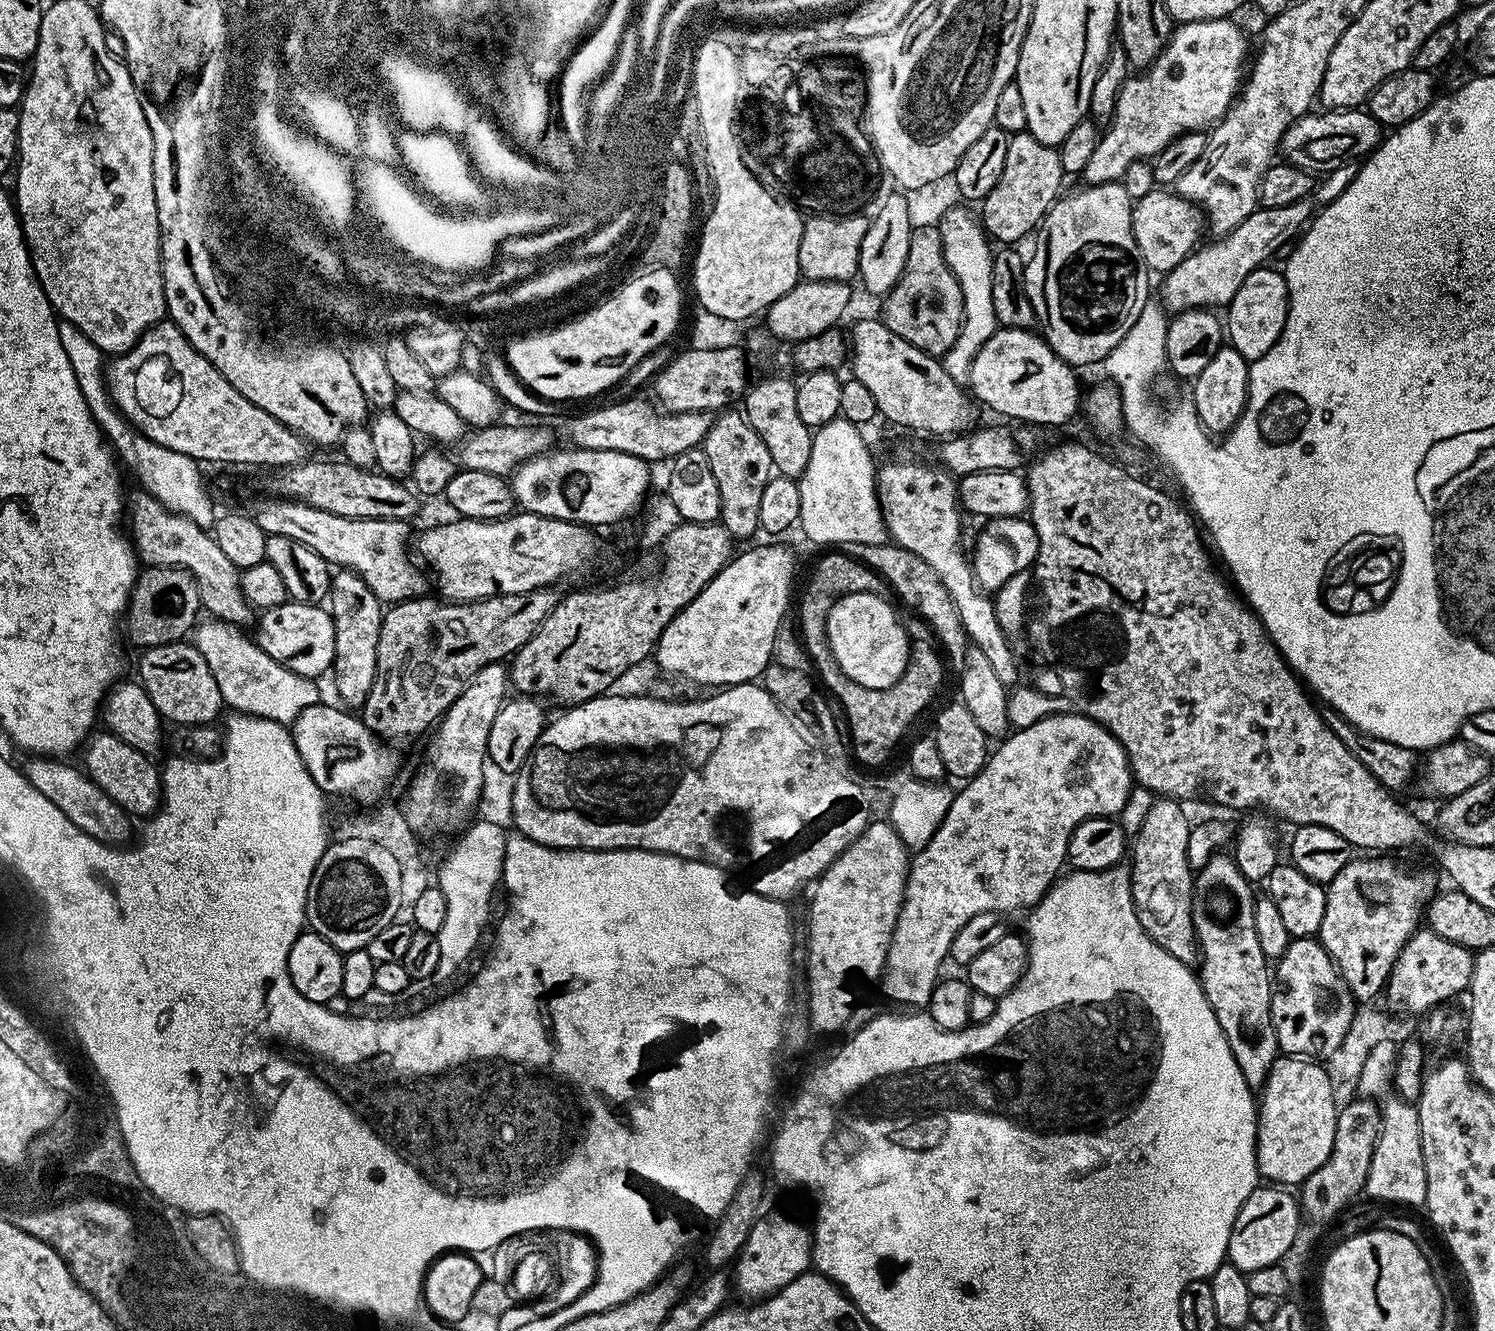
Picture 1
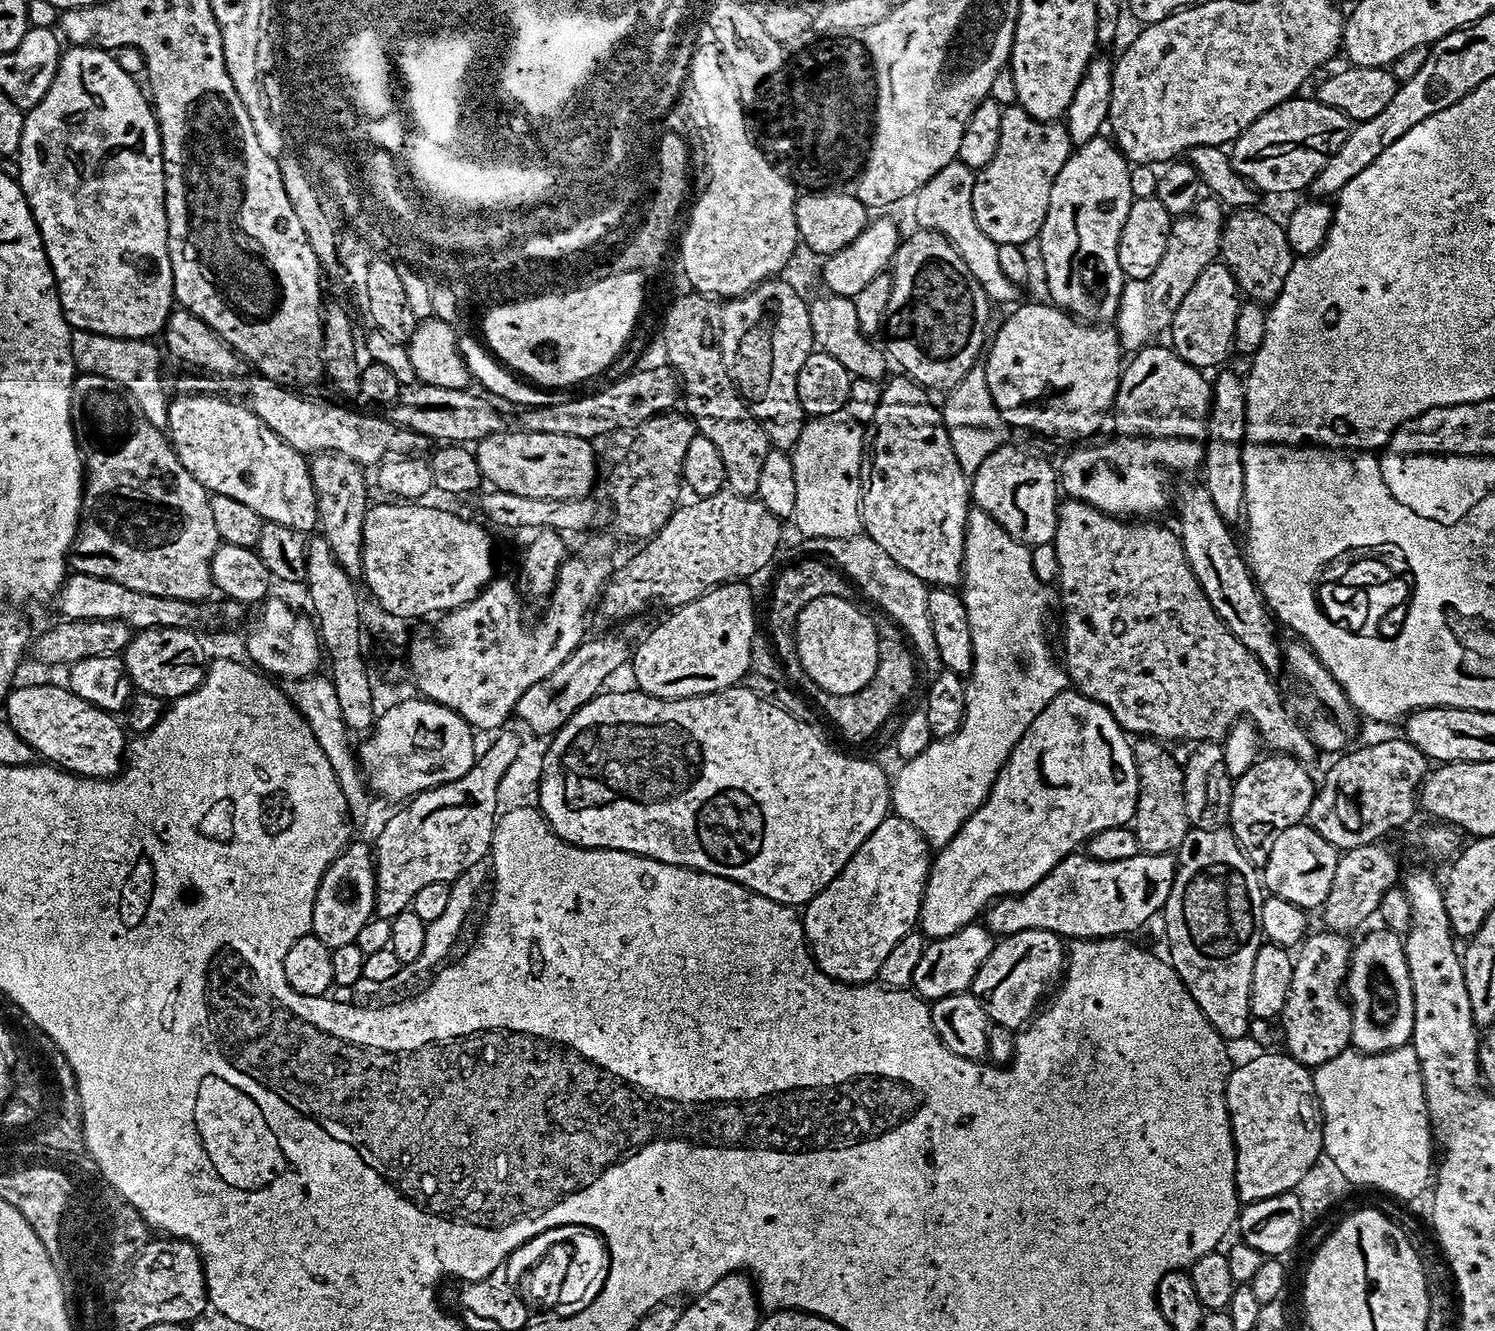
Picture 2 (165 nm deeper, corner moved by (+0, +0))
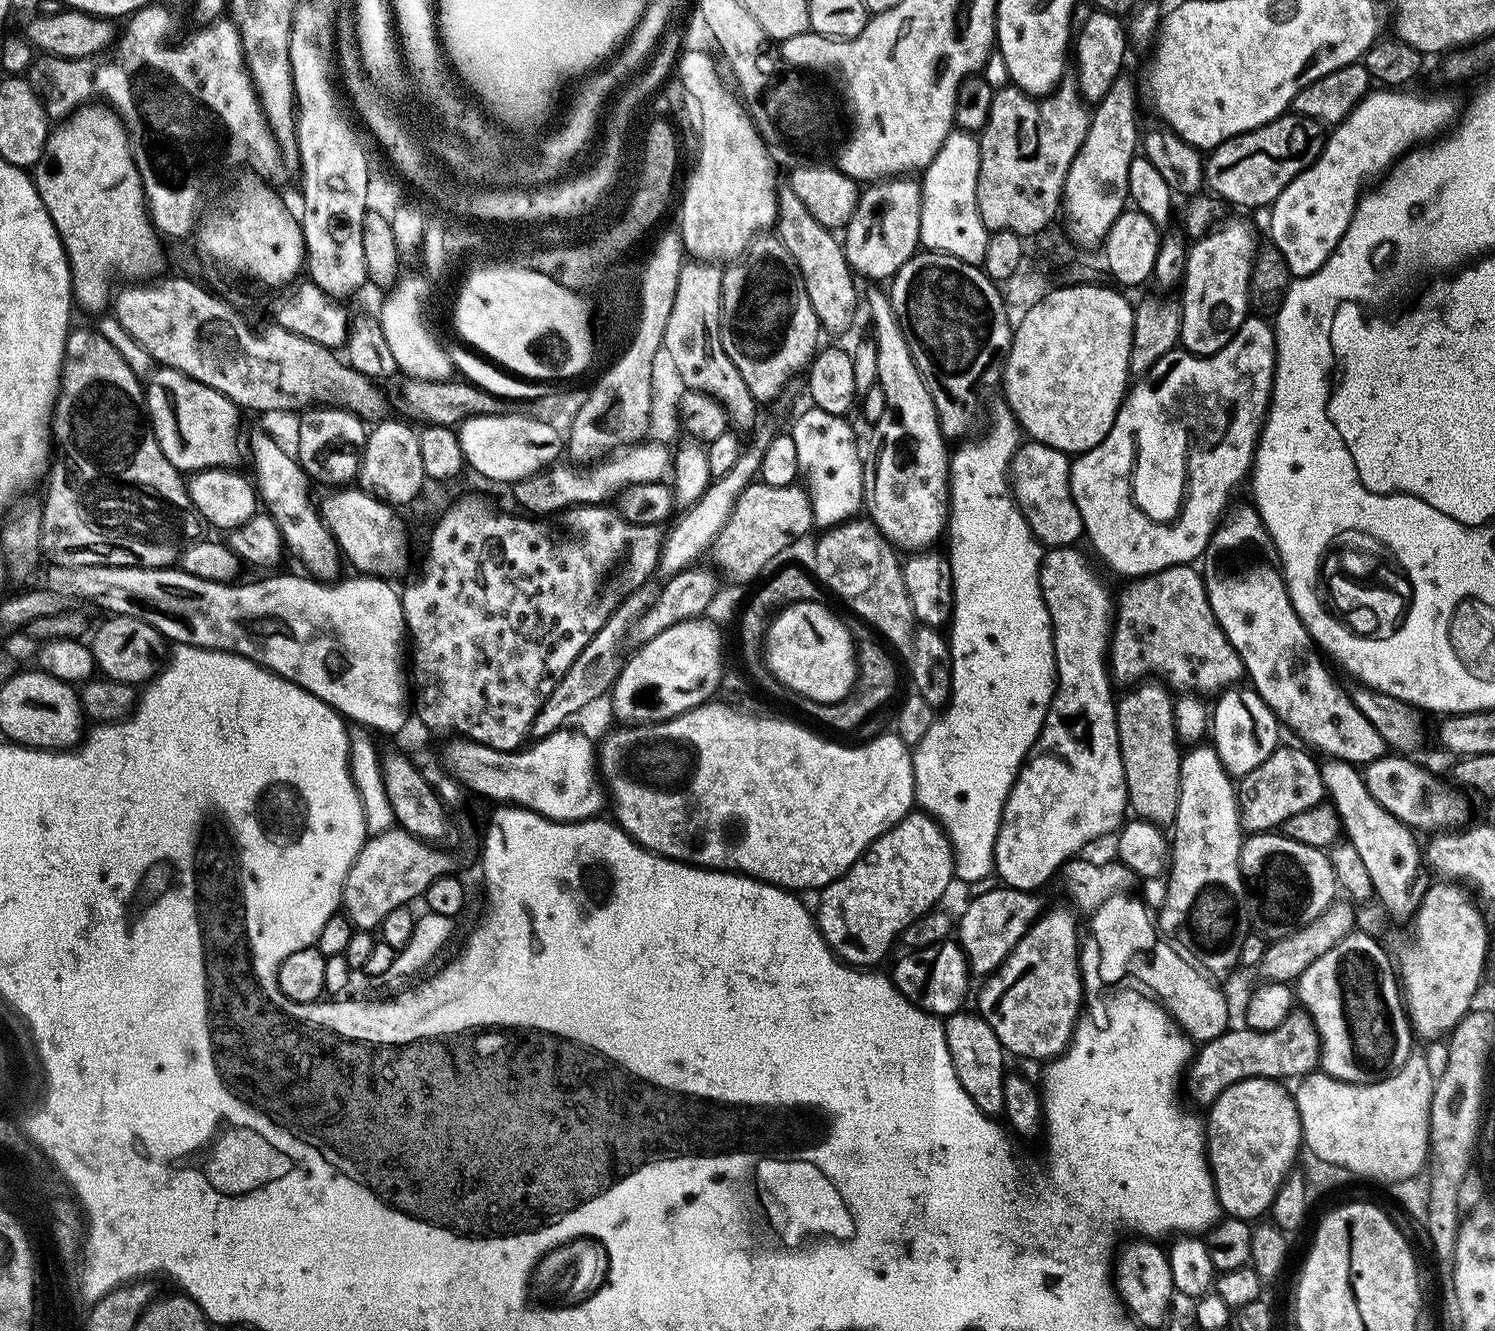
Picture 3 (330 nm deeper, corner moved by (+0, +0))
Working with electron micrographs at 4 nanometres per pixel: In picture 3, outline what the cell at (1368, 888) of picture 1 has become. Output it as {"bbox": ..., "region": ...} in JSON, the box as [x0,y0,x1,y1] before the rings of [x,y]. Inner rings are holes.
{"bbox":[1186,1010,1321,1106],"region":[[[1293,1010],[1274,1030],[1259,1032],[1250,1027],[1226,1030],[1218,1038],[1199,1045],[1190,1069],[1186,1074],[1186,1084],[1192,1087],[1197,1098],[1206,1106],[1213,1102],[1232,1084],[1248,1080],[1251,1076],[1303,1078],[1309,1072],[1317,1071],[1320,1063],[1321,1033],[1307,1011]]]}

